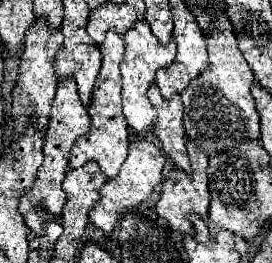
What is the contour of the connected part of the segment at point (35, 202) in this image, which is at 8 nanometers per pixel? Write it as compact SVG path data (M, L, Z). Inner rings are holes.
M72 76L62 78L56 86L56 98L52 102L52 114L50 114L46 136L44 136L44 162L36 174L36 182L32 184L32 188L26 194L22 194L22 200L20 200L20 214L24 216L24 222L30 230L34 230L34 232L44 230L42 210L60 218L60 212L64 208L62 180L64 180L64 172L68 170L70 148L80 134L88 132L88 122L90 122L90 116L88 116L88 110L78 96L76 82L72 80Z

